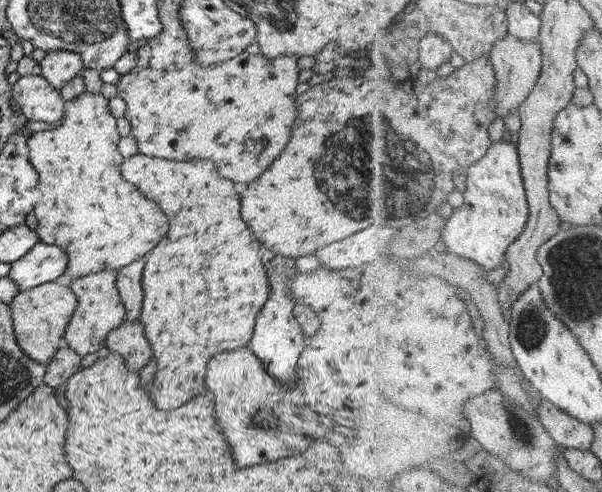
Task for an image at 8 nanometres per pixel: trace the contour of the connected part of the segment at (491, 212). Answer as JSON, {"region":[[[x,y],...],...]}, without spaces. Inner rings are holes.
{"region":[[[500,140],[468,168],[464,202],[454,208],[440,237],[449,252],[481,264],[486,271],[506,264],[508,247],[526,230],[531,215],[519,151],[516,144]]]}

